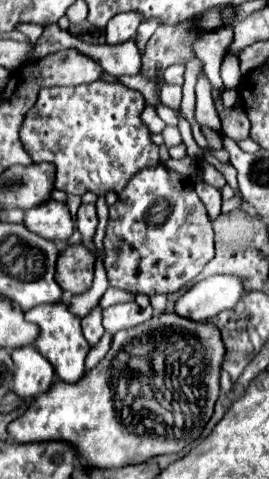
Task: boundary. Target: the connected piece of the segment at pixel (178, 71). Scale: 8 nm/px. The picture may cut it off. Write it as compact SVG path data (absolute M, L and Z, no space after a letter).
M174 64L164 70L164 78L168 84L184 84L184 64Z

